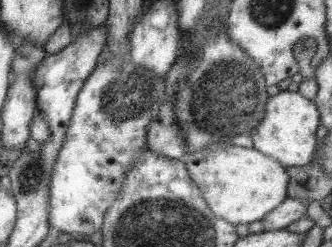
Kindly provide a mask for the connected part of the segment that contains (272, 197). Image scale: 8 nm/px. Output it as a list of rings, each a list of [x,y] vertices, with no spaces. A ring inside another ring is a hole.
[[[216,144],[196,154],[187,153],[183,161],[210,210],[230,224],[248,224],[262,220],[288,197],[287,167],[254,148]]]

